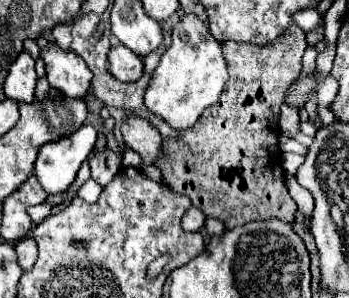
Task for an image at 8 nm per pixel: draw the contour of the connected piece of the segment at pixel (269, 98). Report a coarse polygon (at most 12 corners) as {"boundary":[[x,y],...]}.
{"boundary":[[304,31],[224,41],[228,83],[156,167],[226,229],[294,221],[278,117]]}

